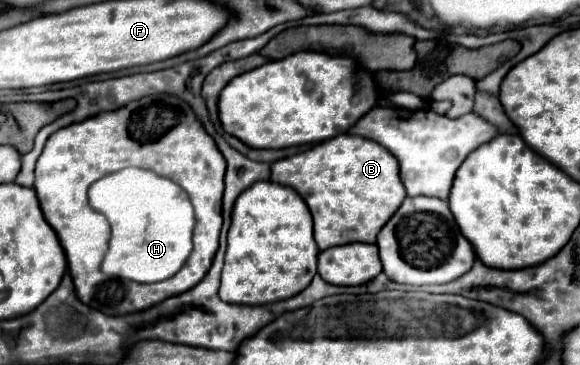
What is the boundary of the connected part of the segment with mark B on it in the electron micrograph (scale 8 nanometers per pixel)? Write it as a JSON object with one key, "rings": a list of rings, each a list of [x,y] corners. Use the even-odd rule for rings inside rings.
{"rings":[[[350,133],[274,161],[270,179],[296,189],[308,203],[314,217],[314,239],[320,249],[354,241],[376,243],[380,227],[406,197],[398,159],[380,143]]]}

